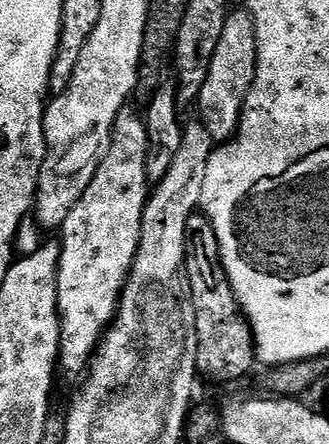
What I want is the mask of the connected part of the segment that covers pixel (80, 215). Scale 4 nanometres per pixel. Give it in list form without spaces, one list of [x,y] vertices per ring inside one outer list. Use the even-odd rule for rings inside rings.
[[[125,107],[115,120],[111,142],[97,175],[93,175],[93,183],[85,187],[85,195],[77,199],[61,230],[57,307],[62,364],[86,366],[119,309],[119,297],[141,243],[143,212],[149,196],[146,154],[147,122],[138,108]]]

